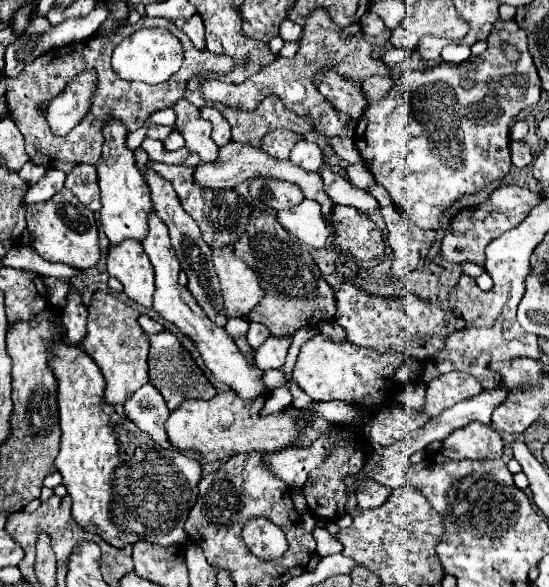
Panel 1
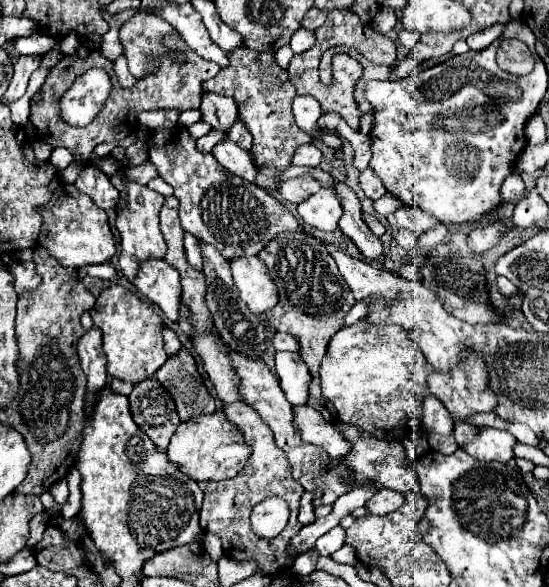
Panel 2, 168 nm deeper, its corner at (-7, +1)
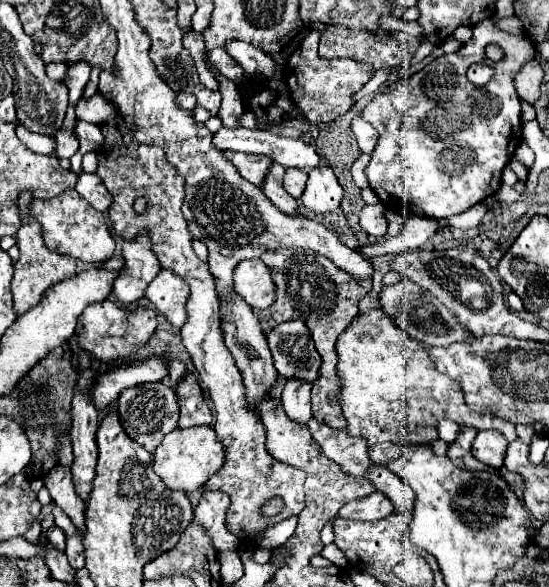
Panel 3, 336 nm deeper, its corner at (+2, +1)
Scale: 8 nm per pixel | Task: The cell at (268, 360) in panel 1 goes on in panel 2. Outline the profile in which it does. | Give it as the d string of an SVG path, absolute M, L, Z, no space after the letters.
M290 351L276 353L276 375L280 379L282 391L286 393L286 399L292 405L306 403L310 373L300 355Z

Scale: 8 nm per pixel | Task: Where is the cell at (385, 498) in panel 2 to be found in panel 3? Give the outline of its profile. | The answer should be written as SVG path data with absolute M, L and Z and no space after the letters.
M379 491L371 497L353 499L339 509L339 517L353 519L353 521L379 521L393 513L393 503Z

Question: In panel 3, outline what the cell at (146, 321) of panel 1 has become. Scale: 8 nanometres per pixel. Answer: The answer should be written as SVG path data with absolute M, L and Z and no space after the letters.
M173 359L171 361L171 375L169 375L169 385L171 387L177 387L177 383L183 379L187 375L187 367L185 367L185 363L181 363L181 361L177 361L177 359Z

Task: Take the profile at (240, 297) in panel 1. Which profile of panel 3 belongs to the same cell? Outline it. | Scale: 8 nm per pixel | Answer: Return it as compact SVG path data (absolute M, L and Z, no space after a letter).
M245 259L235 269L235 291L253 307L269 309L275 303L275 283L261 259Z

